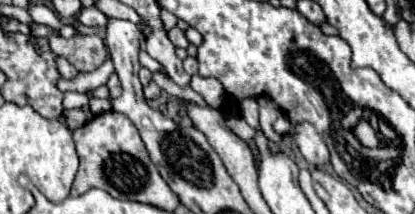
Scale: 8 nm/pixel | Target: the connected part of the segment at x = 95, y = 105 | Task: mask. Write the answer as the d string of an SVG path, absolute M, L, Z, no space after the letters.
M88 91L88 97L90 97L90 111L92 111L94 115L100 115L100 113L106 113L106 111L112 109L108 99L94 99L90 91Z

